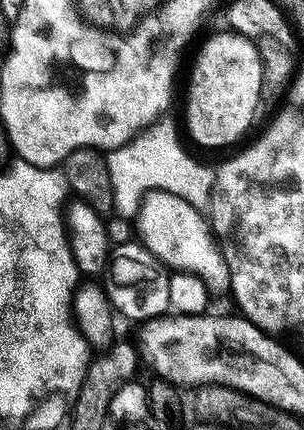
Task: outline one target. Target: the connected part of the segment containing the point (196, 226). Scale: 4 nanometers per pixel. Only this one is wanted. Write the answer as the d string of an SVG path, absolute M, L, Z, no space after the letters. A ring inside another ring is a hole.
M150 191L140 198L135 209L137 233L143 244L149 248L150 258L162 261L173 271L192 273L203 282L206 290L221 289L230 284L231 278L221 255L220 248L215 247L214 238L206 222L193 214L193 209L184 197L170 193Z

